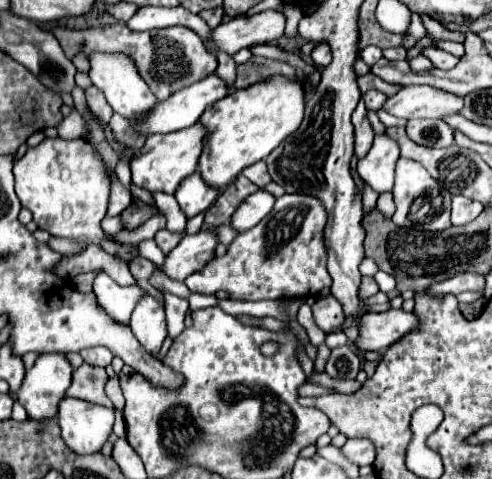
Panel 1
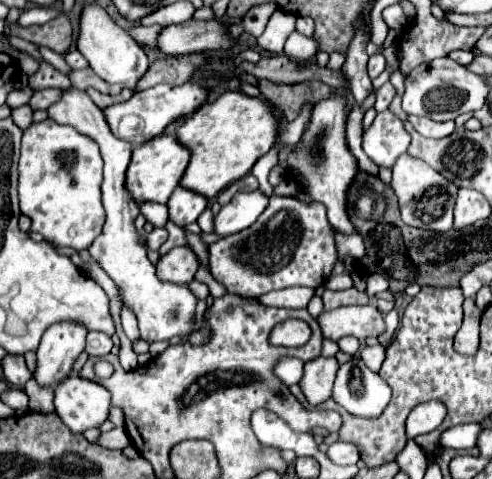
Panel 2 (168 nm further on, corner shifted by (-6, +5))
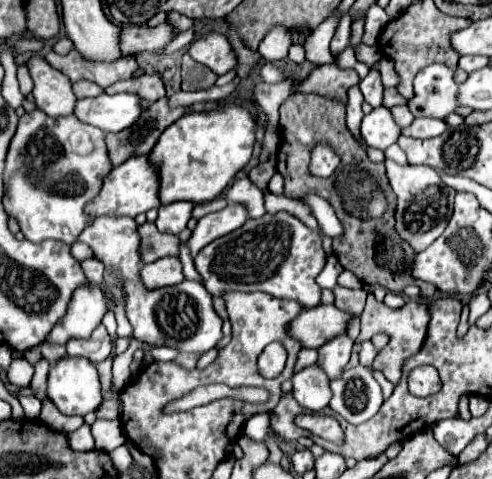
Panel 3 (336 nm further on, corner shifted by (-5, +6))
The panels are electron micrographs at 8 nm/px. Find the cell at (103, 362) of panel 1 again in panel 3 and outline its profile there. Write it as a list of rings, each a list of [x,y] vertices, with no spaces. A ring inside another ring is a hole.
[[[98,325],[88,339],[74,339],[66,343],[66,351],[70,355],[88,357],[92,363],[100,363],[112,353],[112,339],[104,325]]]

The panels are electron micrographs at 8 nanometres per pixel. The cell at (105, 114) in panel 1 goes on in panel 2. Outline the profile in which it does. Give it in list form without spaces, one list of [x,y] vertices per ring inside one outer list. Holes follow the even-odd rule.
[[[87,68],[87,70],[73,70],[73,72],[69,74],[69,78],[71,78],[73,86],[79,88],[79,90],[95,88],[95,90],[99,90],[99,92],[103,92],[103,94],[113,94],[113,96],[121,92],[121,86],[111,86],[111,84],[103,82],[99,76],[93,74],[91,68]]]

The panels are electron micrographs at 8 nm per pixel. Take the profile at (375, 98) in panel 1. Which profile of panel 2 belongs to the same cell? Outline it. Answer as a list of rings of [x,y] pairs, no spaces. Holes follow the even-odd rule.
[[[391,82],[383,84],[383,86],[375,92],[375,110],[377,110],[377,112],[387,110],[389,104],[391,104],[391,100],[393,100],[393,96],[395,96],[395,88],[391,86]]]

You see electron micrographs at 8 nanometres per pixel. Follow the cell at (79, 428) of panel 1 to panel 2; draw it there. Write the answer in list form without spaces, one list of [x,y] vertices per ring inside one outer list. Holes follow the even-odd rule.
[[[77,374],[69,376],[67,382],[63,380],[55,388],[55,412],[75,434],[99,428],[109,418],[109,408],[109,392],[95,382],[79,378]]]

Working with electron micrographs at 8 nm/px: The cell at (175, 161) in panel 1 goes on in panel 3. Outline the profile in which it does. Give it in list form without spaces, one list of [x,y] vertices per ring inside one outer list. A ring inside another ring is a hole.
[[[146,155],[140,157],[130,157],[116,169],[112,169],[106,175],[106,181],[102,183],[102,189],[90,205],[86,205],[86,213],[90,213],[92,219],[102,217],[102,215],[112,215],[112,217],[136,217],[138,213],[146,213],[154,207],[160,207],[158,201],[158,171],[148,163]]]

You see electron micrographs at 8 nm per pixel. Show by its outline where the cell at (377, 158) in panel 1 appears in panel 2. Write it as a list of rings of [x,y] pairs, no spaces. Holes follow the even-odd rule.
[[[389,110],[375,116],[369,130],[363,134],[363,150],[377,164],[393,168],[395,160],[407,152],[409,134],[403,128],[403,122]]]

